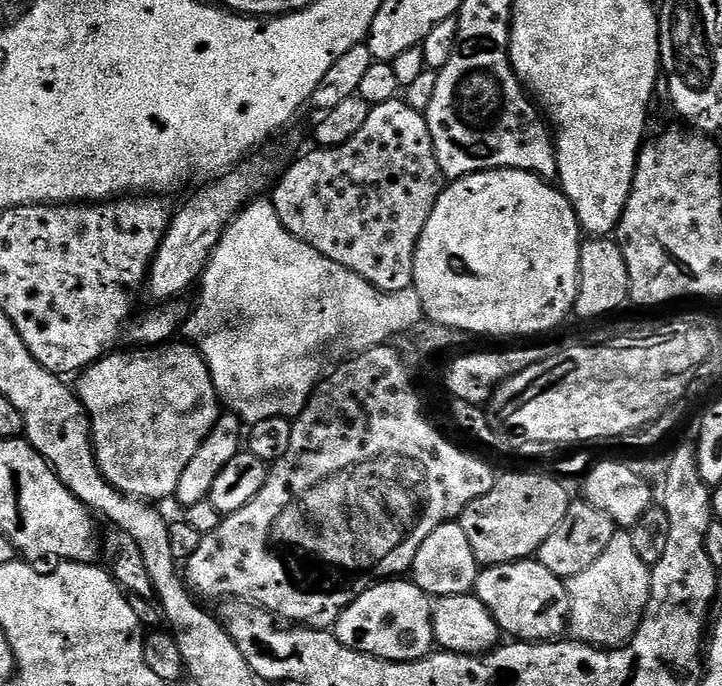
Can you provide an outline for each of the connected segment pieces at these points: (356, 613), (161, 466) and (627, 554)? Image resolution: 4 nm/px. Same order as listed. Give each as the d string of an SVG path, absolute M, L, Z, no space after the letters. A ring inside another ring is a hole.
M408 578L377 582L352 601L337 618L334 634L356 652L365 652L383 660L406 662L420 660L433 651L436 635L432 629L433 601Z
M169 343L159 350L113 351L78 376L78 395L92 426L92 443L100 472L119 492L136 500L171 501L190 458L198 454L204 439L211 434L222 415L220 396L200 352L191 343L176 343Z
M617 530L614 538L610 538L610 546L602 550L598 562L582 570L582 574L574 574L566 583L570 598L568 622L571 635L581 644L623 648L638 630L650 602L652 569L638 558L630 531Z

